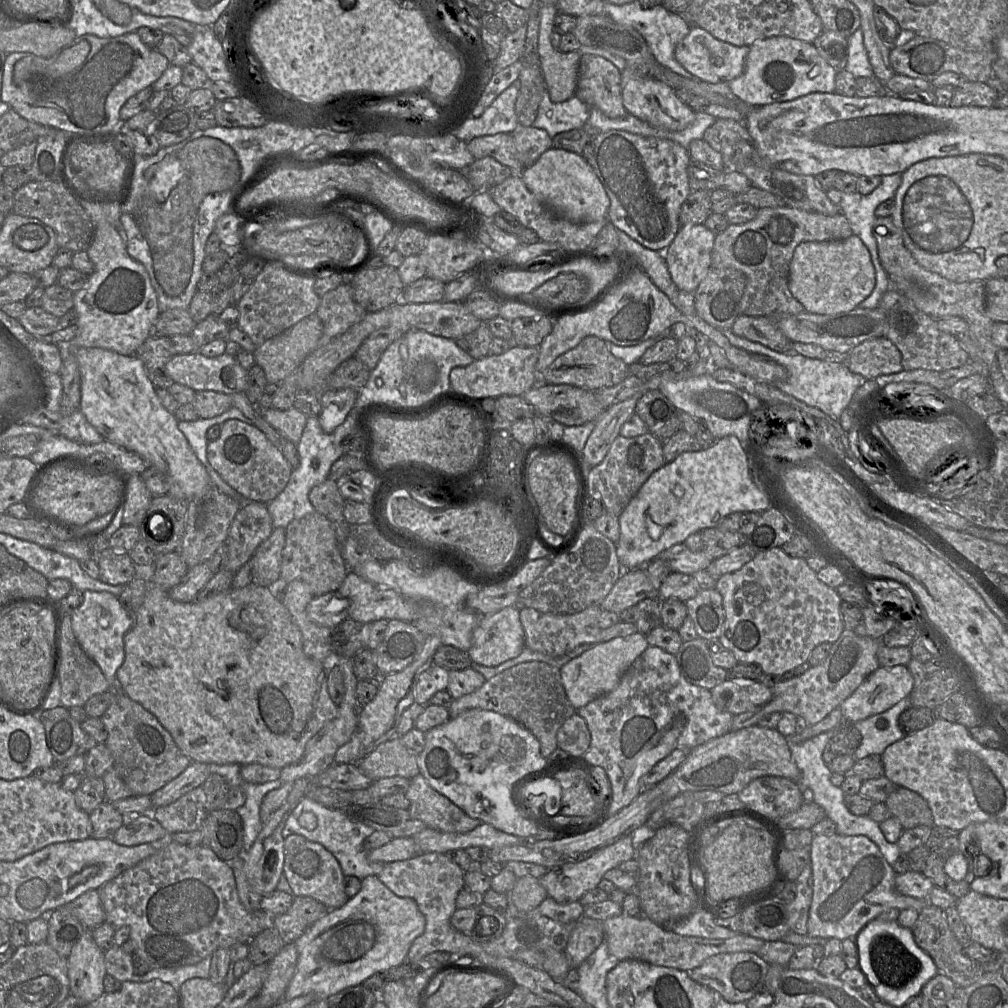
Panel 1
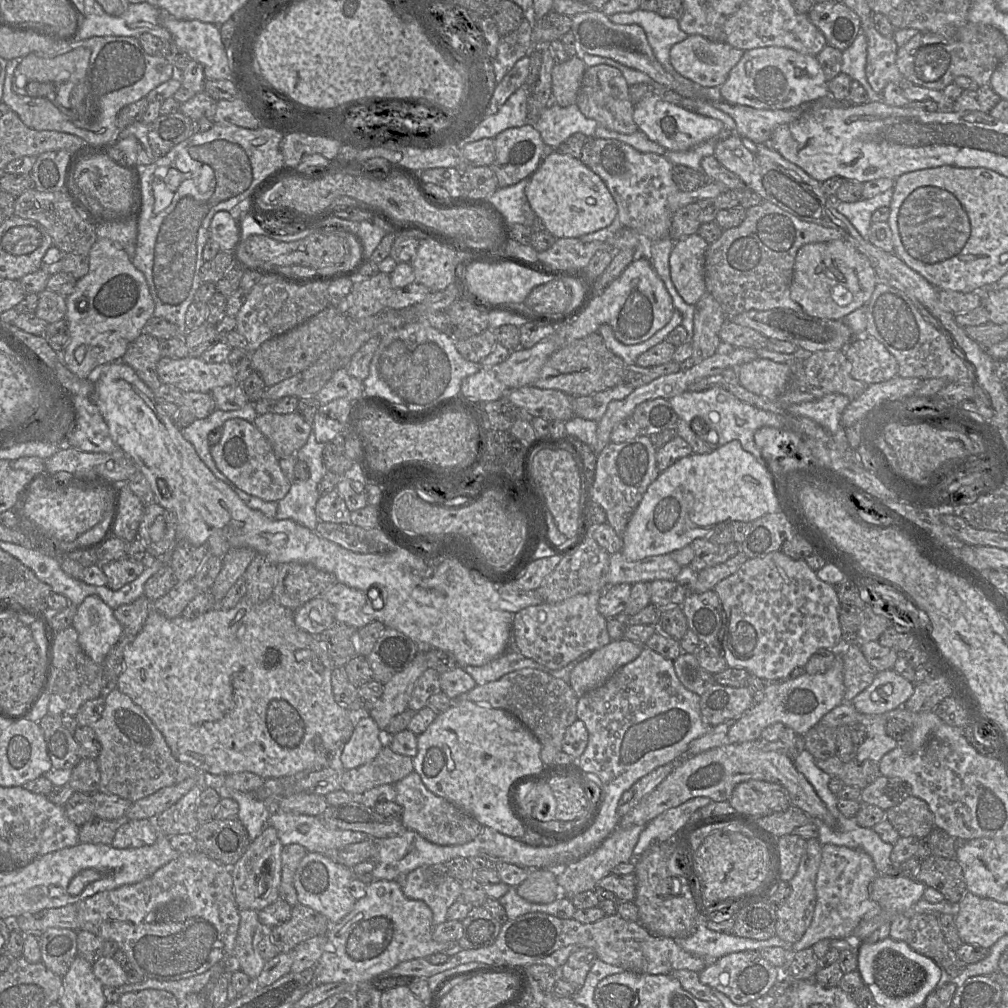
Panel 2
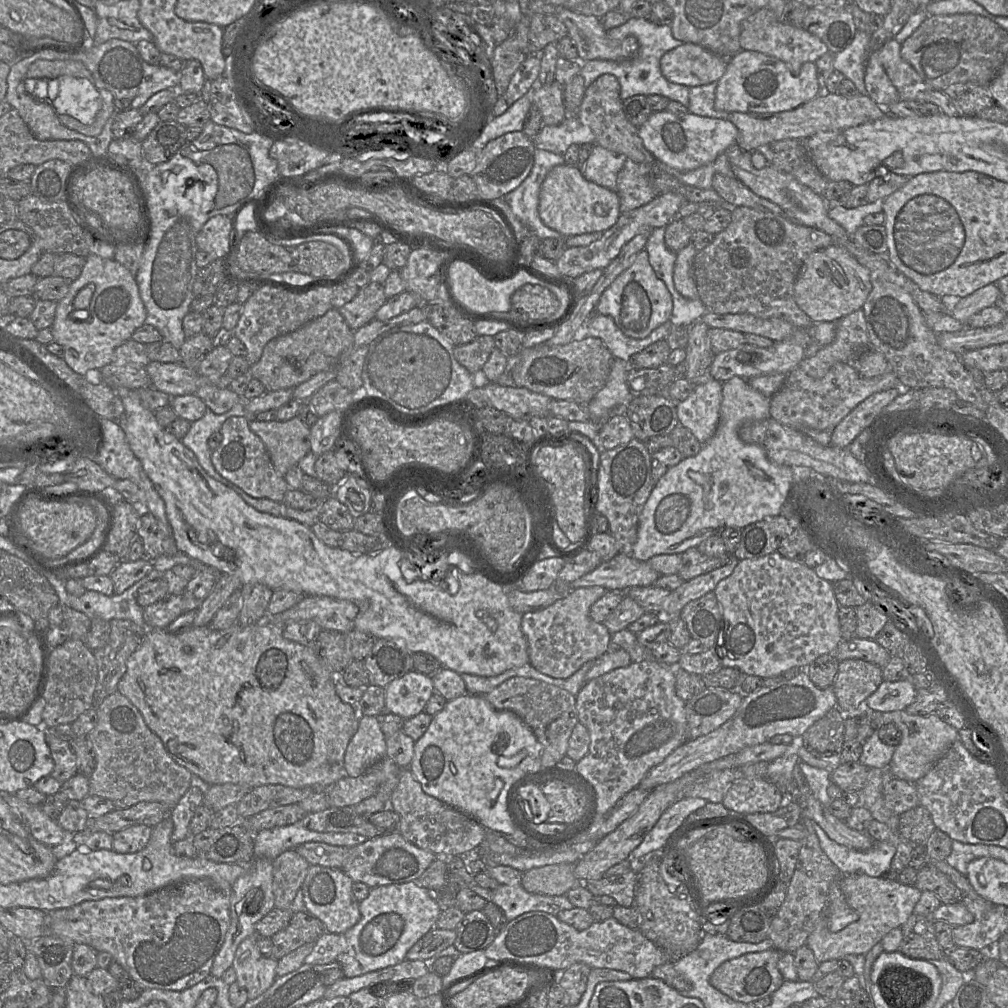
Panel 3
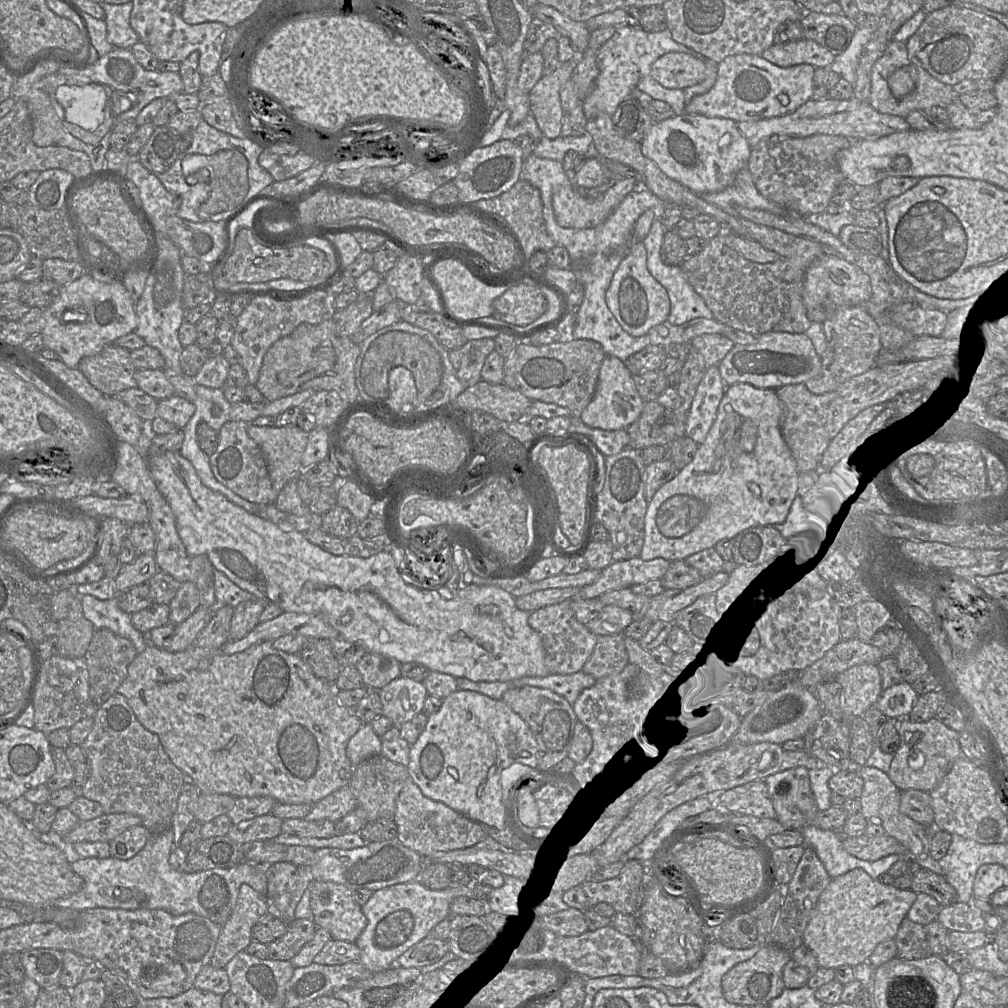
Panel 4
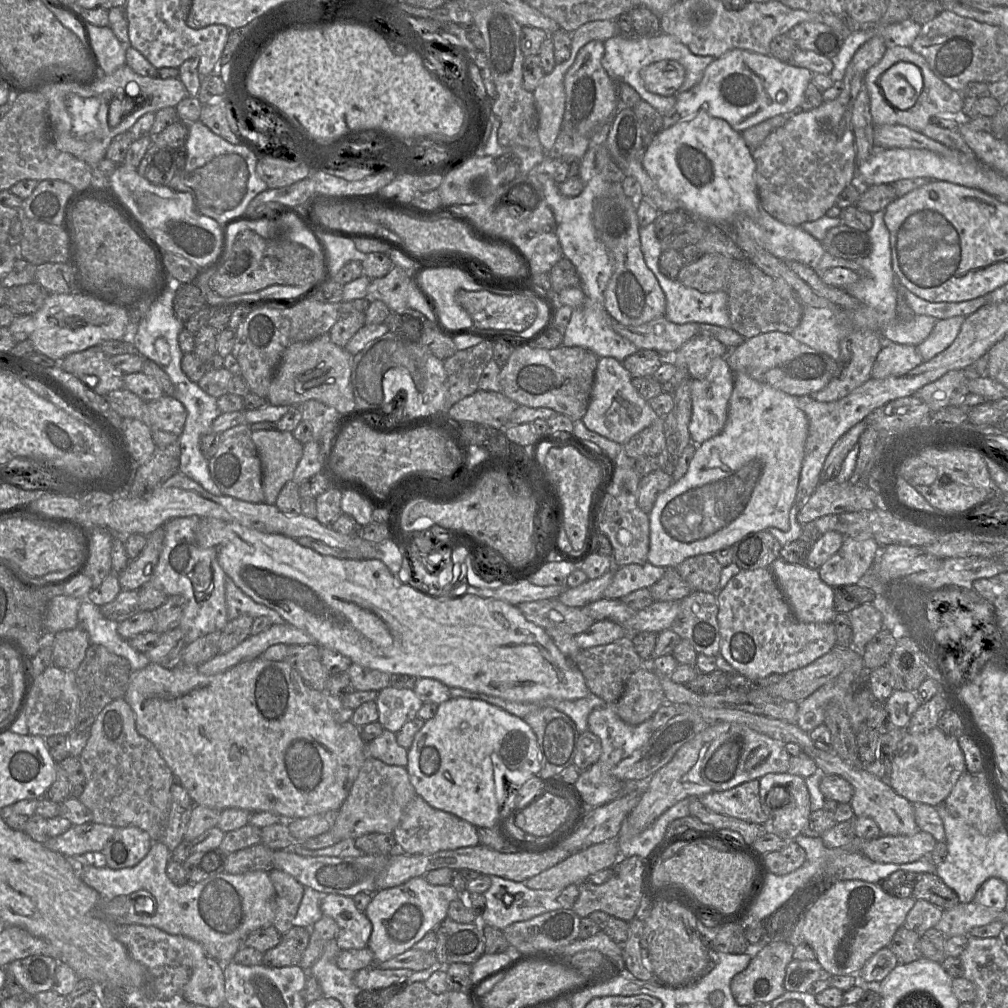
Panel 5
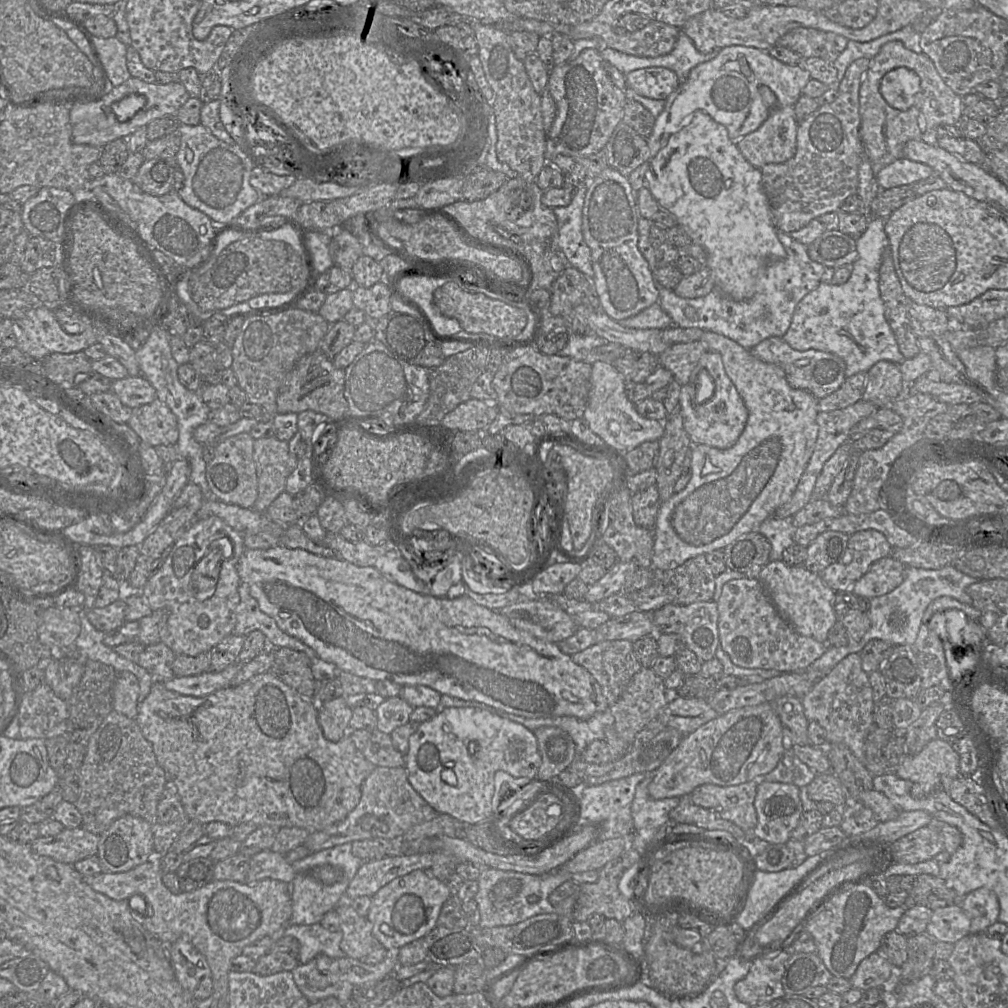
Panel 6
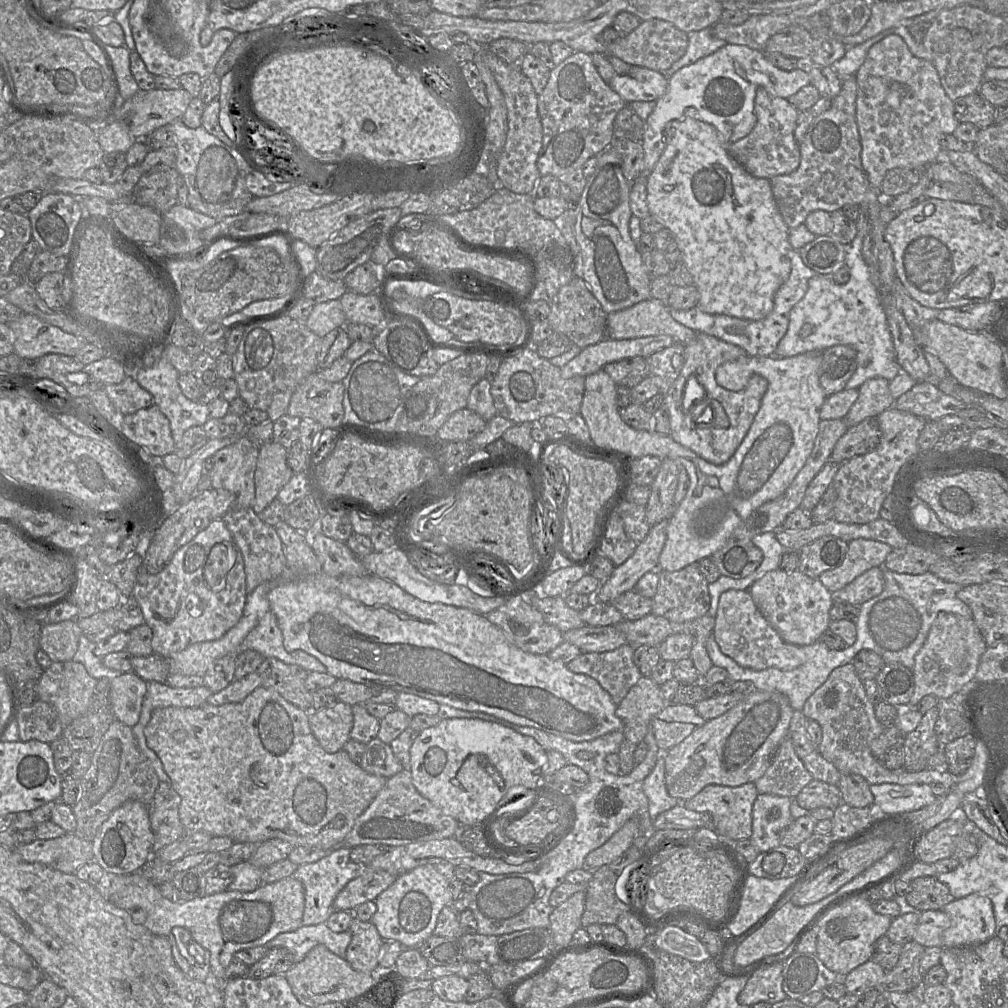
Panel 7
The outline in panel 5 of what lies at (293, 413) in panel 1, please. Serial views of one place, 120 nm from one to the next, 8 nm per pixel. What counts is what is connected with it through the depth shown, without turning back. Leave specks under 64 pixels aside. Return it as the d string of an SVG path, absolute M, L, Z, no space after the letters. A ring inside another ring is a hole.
M278 429L252 431L251 438L261 462L264 503L275 504L283 486L292 480L304 445L292 432Z

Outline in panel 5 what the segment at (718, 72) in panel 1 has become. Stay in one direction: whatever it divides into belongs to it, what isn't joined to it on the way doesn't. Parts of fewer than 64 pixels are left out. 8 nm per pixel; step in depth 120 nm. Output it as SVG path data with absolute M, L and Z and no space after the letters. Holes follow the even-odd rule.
M676 60L654 62L640 72L645 88L660 96L676 96L686 76L686 70Z

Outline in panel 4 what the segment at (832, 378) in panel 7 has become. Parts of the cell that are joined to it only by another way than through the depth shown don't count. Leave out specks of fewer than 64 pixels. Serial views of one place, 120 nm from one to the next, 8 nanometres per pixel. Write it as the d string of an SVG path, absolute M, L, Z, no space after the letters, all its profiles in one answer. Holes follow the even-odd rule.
M768 332L763 335L760 335L758 337L758 340L754 344L749 344L749 345L735 345L729 352L728 354L722 359L721 362L717 365L720 371L720 375L724 381L724 383L727 386L733 385L735 383L748 383L756 388L762 388L762 389L773 389L776 390L780 387L783 387L785 385L791 385L791 384L800 384L800 383L806 383L810 379L813 379L817 377L820 372L821 372L821 356L819 356L815 348L813 346L812 341L810 338L805 333L800 333L800 334L795 334L795 333L787 333L787 332Z

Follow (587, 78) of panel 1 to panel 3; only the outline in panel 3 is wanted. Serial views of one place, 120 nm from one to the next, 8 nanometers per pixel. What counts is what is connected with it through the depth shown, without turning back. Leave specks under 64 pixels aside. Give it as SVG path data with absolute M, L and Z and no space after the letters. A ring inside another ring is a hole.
M603 74L585 89L582 103L577 110L577 118L583 125L591 128L595 135L596 145L624 155L638 164L655 163L656 159L645 149L638 135L638 128L625 117L622 103L618 79L612 74Z

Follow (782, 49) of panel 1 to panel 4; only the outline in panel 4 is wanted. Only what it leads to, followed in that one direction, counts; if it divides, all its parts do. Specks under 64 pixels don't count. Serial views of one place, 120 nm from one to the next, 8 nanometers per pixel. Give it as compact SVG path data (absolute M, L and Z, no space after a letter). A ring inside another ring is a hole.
M731 55L717 64L717 79L714 86L708 92L687 102L685 113L726 118L736 123L784 116L812 99L814 73L815 67L810 64L784 68L771 63L761 55ZM780 94L789 97L787 105L784 106L779 101Z

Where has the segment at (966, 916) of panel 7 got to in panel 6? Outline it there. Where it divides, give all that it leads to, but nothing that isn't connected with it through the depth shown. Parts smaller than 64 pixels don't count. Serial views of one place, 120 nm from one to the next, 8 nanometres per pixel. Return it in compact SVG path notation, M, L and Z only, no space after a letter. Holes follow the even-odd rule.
M978 888L957 903L970 918L970 933L983 933L998 921L1000 904L997 895L990 889Z

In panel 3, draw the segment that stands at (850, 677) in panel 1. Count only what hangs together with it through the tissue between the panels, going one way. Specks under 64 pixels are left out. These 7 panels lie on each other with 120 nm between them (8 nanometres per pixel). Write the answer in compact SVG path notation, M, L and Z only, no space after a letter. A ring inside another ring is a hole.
M806 670L772 686L762 687L743 697L735 714L714 731L694 740L687 740L660 764L653 767L640 781L638 788L651 791L662 784L677 780L701 765L736 753L746 747L763 744L780 734L802 738L808 728L831 709L837 707L833 687L818 688L810 680Z

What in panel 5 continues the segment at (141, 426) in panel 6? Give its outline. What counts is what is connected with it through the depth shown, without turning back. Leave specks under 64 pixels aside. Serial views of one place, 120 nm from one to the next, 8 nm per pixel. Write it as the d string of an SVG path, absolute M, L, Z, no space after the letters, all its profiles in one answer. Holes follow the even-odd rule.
M164 395L147 402L142 420L151 430L163 430L180 436L185 426L187 411L175 397Z

